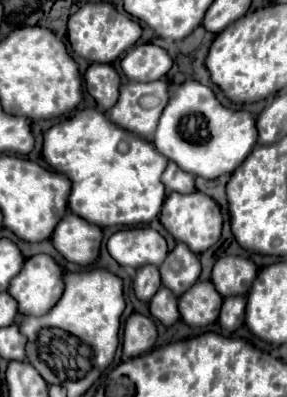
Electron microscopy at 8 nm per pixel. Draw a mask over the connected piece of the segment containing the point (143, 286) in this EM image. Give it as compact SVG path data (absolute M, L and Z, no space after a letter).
M143 266L137 270L133 290L139 300L151 302L151 298L155 296L155 290L159 290L159 286L161 286L161 276L155 266Z

